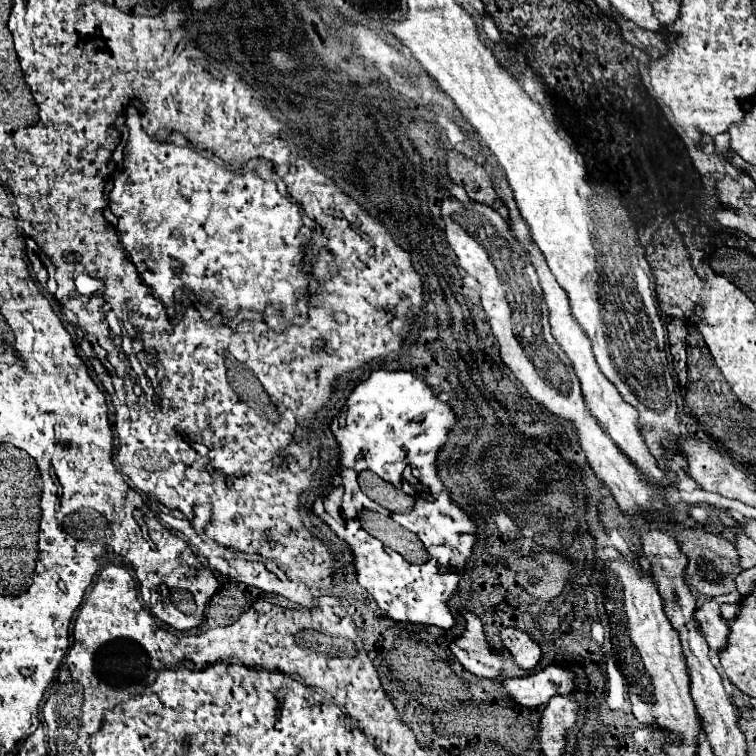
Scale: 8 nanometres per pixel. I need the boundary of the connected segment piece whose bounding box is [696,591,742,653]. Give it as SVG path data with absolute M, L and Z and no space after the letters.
M732 591L726 595L712 597L708 599L708 603L704 601L696 609L696 621L700 623L700 629L712 651L720 653L728 647L728 623L720 613L720 605L738 604L741 599L742 595L738 591Z

